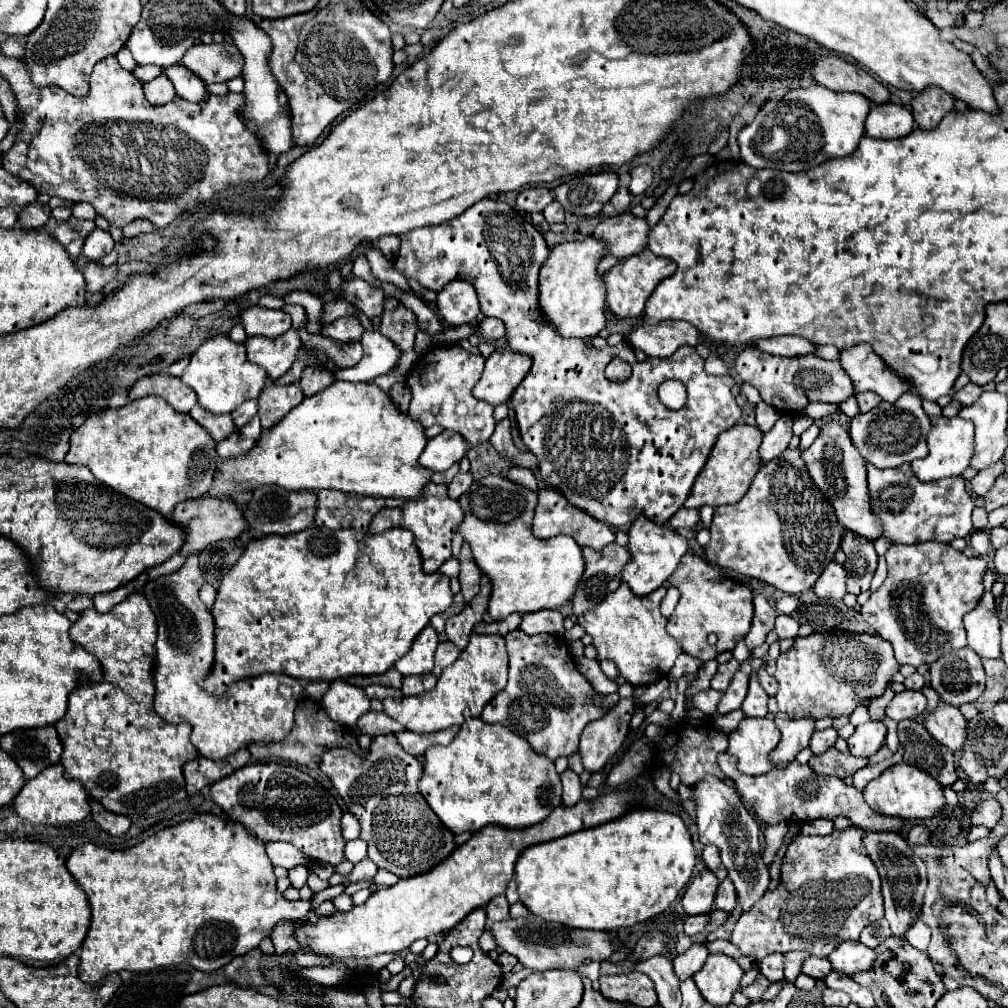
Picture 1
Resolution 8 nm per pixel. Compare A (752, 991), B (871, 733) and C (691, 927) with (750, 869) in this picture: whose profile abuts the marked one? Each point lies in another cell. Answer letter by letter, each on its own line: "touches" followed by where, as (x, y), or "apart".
A: apart
B: apart
C: apart

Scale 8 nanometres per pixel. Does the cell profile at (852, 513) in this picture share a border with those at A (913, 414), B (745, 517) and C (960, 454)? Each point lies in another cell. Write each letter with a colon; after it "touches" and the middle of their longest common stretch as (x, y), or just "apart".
A: touches (855, 446)
B: touches (821, 492)
C: apart

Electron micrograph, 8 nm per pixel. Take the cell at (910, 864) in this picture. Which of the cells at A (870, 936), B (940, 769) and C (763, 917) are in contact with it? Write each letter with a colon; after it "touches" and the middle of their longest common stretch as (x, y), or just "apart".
A: touches (889, 925)
B: apart
C: touches (876, 870)

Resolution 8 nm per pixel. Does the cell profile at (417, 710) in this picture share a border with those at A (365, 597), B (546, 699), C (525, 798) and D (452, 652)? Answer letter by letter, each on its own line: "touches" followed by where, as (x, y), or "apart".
A: apart
B: touches (507, 675)
C: touches (470, 716)
D: touches (450, 664)

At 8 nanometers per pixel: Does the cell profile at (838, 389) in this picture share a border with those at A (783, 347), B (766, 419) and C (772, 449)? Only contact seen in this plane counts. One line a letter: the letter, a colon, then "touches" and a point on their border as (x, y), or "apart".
A: touches (782, 355)
B: touches (771, 406)
C: touches (787, 414)

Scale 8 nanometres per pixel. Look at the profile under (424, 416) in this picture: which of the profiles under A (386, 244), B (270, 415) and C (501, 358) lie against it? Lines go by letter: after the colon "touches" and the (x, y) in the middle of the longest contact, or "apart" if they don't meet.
A: apart
B: apart
C: touches (476, 384)

